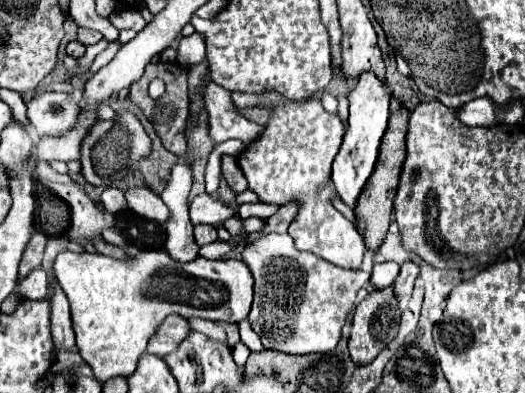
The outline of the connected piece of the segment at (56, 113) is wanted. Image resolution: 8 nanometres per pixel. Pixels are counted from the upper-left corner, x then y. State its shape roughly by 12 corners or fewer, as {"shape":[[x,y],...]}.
{"shape":[[43,91],[27,119],[43,135],[69,131],[79,105],[67,93]]}

